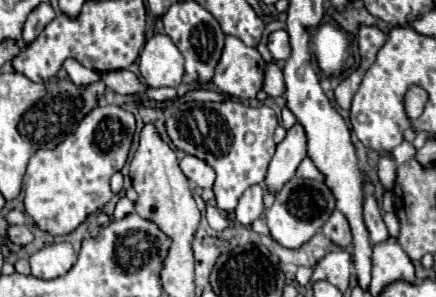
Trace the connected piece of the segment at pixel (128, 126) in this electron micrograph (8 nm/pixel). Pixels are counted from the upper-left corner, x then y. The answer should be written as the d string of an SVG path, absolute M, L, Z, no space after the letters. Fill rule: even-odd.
M119 106L93 108L79 126L53 150L37 150L27 166L25 184L25 210L51 234L69 234L91 212L101 210L111 198L109 178L121 170L135 134L135 118Z

